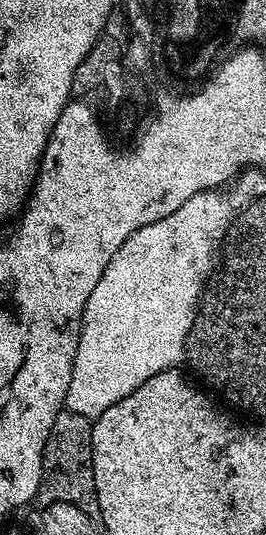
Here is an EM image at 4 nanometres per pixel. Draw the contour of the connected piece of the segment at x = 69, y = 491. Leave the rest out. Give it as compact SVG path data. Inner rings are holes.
M68 410L57 413L45 443L45 459L43 461L43 484L47 492L49 488L54 501L62 500L68 504L77 504L84 509L96 505L97 491L93 477L92 433L93 420L90 417Z

